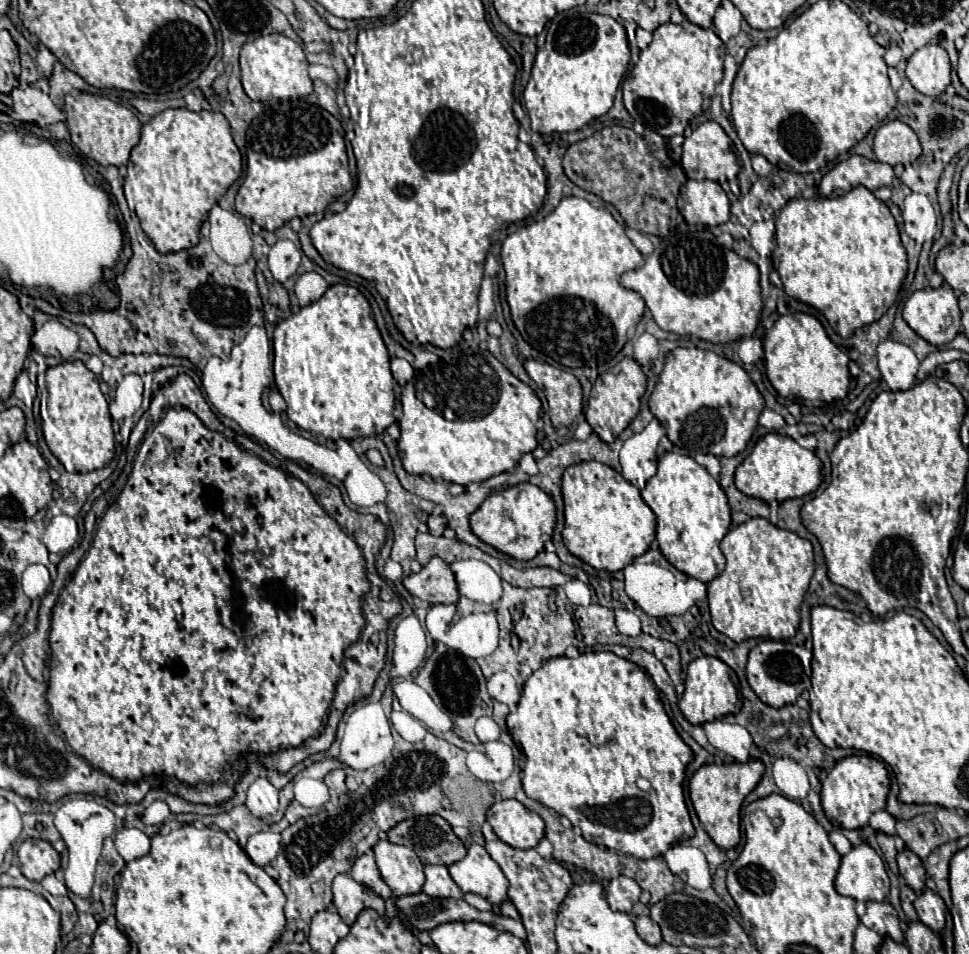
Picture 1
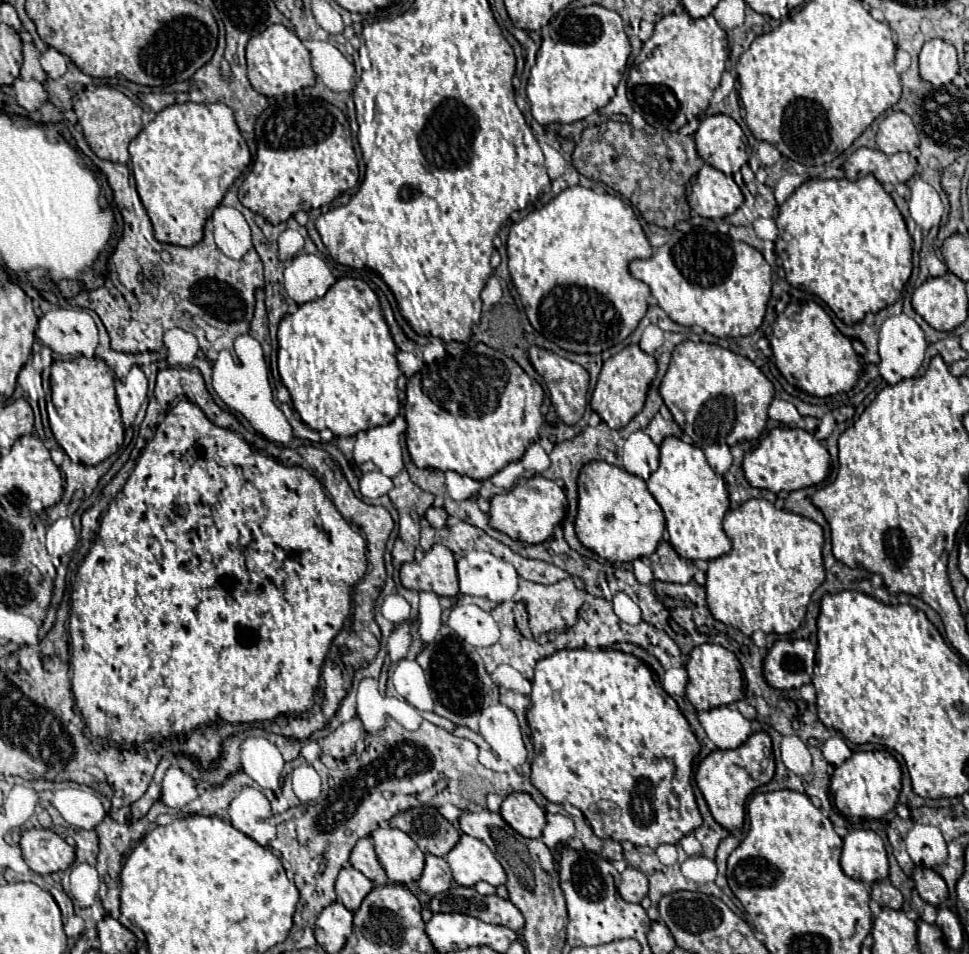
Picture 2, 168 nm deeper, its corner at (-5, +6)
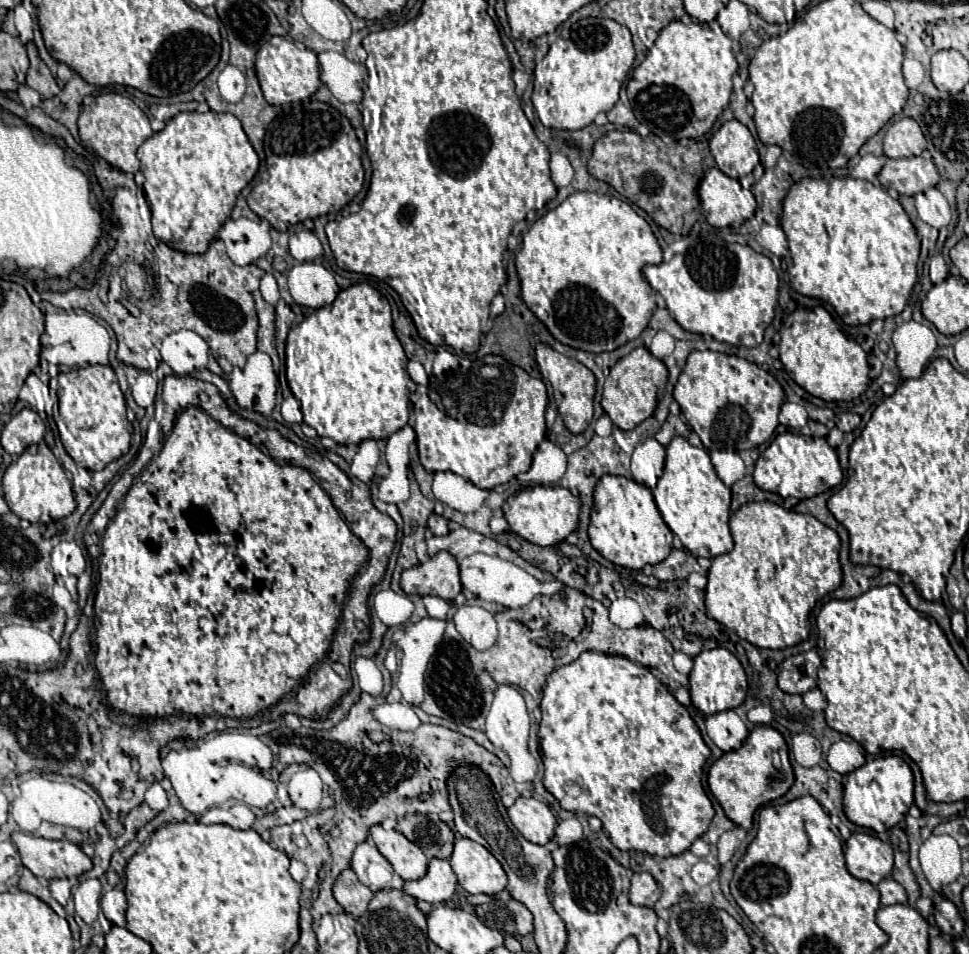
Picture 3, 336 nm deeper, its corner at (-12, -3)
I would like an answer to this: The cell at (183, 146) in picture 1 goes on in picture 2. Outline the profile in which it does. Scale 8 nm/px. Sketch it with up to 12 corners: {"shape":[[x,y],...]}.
{"shape":[[221,102],[163,108],[133,138],[155,238],[195,246],[251,162]]}

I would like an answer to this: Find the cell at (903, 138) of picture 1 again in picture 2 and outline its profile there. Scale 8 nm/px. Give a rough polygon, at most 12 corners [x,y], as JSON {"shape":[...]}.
{"shape":[[889,112],[879,124],[877,146],[885,154],[919,146],[913,120]]}

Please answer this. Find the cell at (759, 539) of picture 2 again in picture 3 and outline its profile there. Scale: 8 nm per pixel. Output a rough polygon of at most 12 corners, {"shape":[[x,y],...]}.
{"shape":[[746,503],[708,571],[706,615],[764,649],[810,635],[840,537]]}

